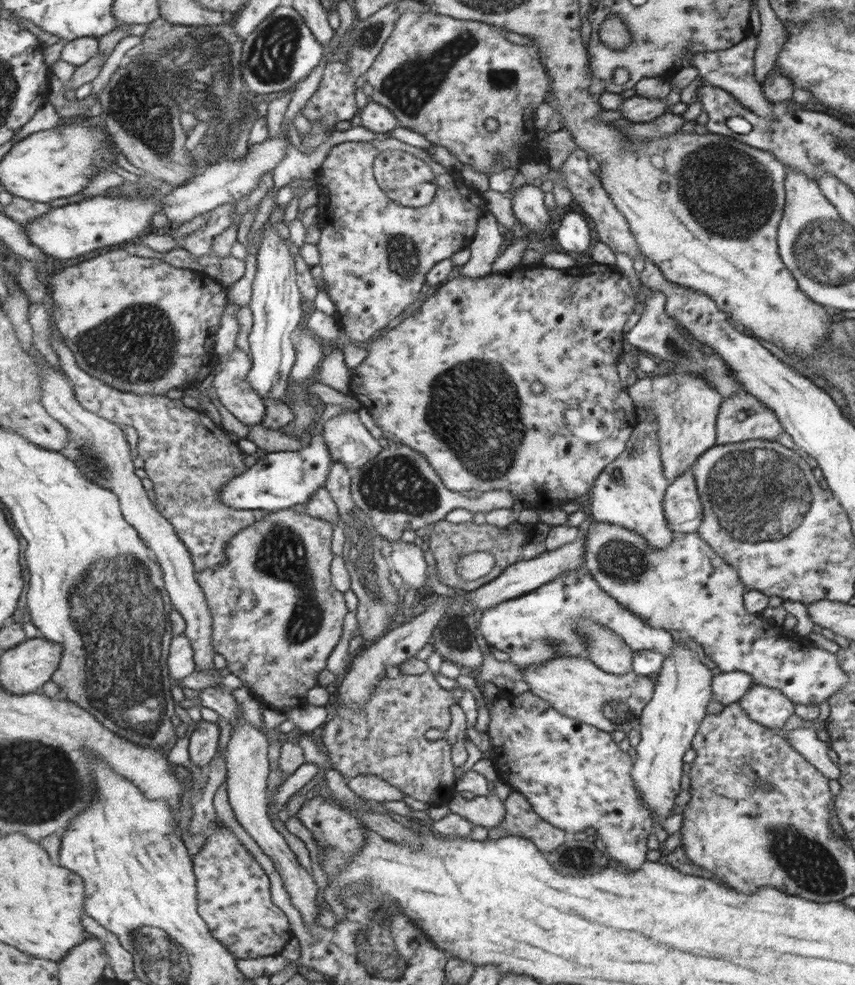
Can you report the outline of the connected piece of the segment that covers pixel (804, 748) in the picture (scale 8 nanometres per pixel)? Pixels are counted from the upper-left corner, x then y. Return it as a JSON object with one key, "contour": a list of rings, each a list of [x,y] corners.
{"contour":[[[796,730],[788,731],[789,745],[801,757],[810,761],[812,765],[822,773],[825,777],[830,777],[831,780],[839,779],[839,767],[828,758],[828,744],[821,742],[807,732],[798,732]]]}

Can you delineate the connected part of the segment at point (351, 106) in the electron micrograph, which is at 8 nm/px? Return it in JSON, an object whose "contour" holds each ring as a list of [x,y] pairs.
{"contour":[[[331,62],[324,68],[318,89],[300,112],[310,122],[320,120],[333,130],[337,122],[351,120],[358,112],[353,94],[355,76],[349,76],[343,62]]]}

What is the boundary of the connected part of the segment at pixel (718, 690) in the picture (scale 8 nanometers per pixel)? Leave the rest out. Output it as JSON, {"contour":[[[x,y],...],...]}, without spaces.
{"contour":[[[733,671],[717,672],[713,682],[714,700],[722,705],[737,703],[744,692],[750,690],[754,681],[750,674]]]}

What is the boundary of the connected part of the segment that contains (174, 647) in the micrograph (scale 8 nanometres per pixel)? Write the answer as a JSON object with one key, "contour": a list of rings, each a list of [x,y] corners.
{"contour":[[[186,634],[175,636],[170,646],[170,655],[167,659],[169,670],[173,679],[182,682],[198,670],[194,659],[195,649],[191,639]]]}

